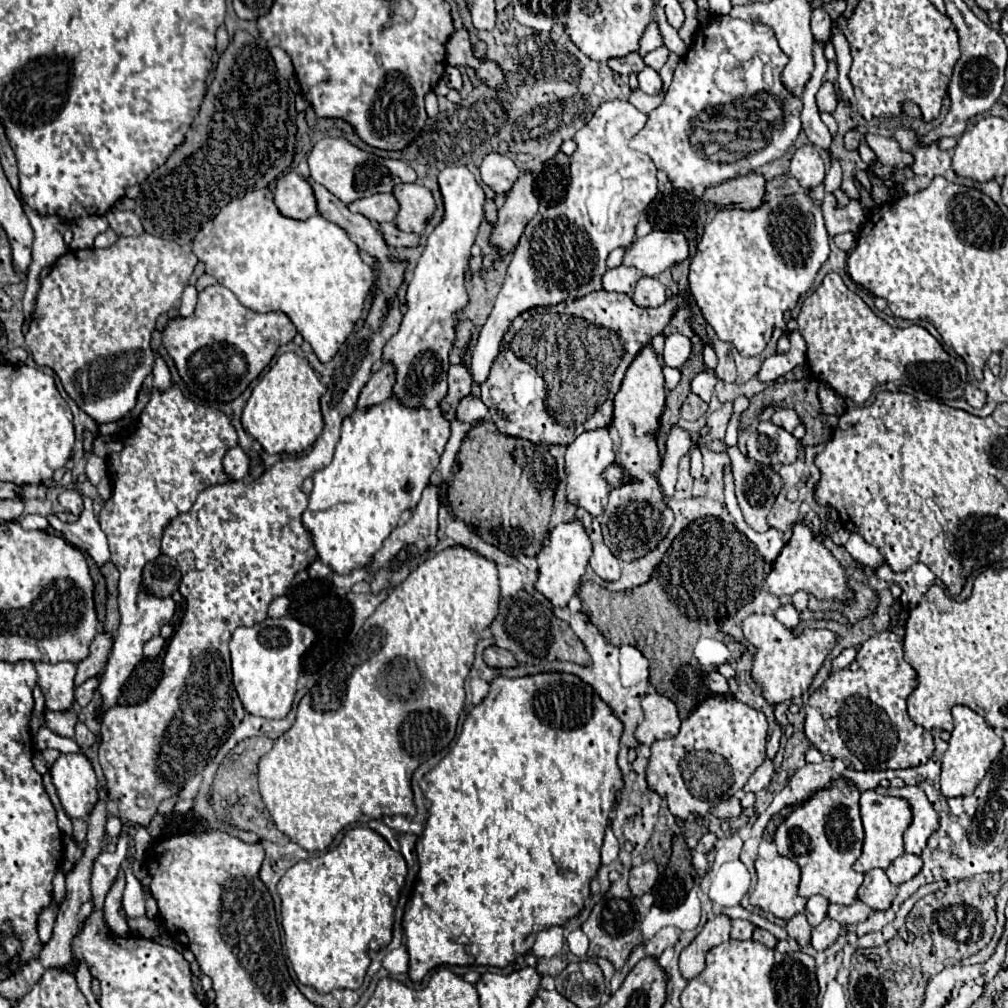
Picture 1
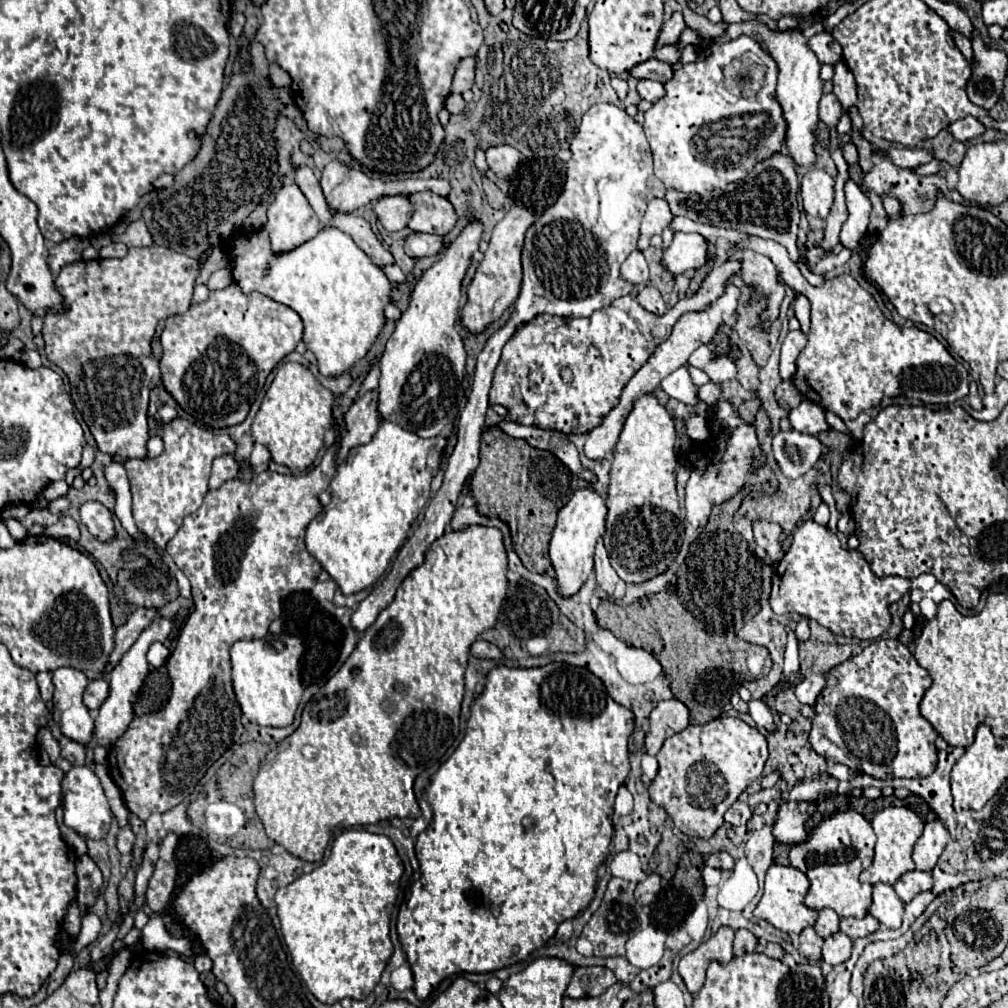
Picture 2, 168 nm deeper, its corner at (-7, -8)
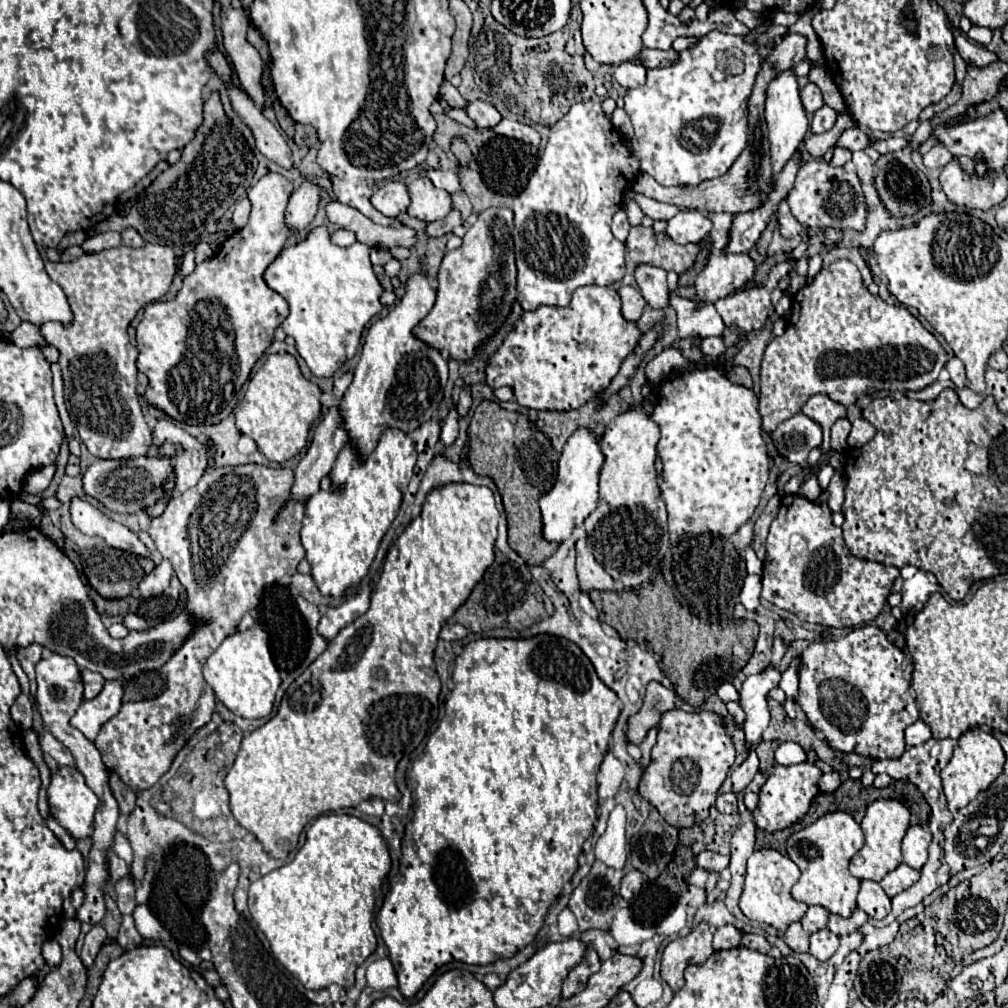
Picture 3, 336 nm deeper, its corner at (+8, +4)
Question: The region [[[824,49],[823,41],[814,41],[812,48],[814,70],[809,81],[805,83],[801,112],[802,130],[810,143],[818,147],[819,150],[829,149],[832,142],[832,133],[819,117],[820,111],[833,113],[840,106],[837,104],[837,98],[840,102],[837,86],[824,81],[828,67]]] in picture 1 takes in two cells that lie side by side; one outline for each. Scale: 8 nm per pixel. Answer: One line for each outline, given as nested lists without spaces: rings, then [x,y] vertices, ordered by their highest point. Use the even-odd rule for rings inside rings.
[[[814,41],[812,55],[814,58],[814,70],[809,81],[805,83],[802,94],[803,110],[801,112],[802,130],[807,135],[810,143],[818,149],[829,149],[832,142],[832,133],[819,117],[820,110],[816,104],[816,95],[819,87],[824,82],[828,61],[824,54],[823,41]]]
[[[824,81],[816,95],[816,104],[820,111],[833,113],[840,104],[837,104],[837,98],[840,102],[837,86],[831,82]]]

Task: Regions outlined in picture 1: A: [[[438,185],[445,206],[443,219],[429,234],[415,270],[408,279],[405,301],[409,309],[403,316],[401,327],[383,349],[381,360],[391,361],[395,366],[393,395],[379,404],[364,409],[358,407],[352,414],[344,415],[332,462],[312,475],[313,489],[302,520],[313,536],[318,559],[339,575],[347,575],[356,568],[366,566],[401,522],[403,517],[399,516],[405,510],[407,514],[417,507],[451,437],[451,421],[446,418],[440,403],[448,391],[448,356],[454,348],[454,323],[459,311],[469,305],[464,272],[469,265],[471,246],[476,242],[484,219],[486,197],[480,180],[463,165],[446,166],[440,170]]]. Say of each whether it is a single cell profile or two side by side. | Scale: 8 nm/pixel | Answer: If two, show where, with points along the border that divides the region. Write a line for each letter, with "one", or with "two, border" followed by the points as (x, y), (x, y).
A: two, border (393, 395), (396, 395), (406, 405), (410, 406), (424, 405), (430, 408), (439, 405)

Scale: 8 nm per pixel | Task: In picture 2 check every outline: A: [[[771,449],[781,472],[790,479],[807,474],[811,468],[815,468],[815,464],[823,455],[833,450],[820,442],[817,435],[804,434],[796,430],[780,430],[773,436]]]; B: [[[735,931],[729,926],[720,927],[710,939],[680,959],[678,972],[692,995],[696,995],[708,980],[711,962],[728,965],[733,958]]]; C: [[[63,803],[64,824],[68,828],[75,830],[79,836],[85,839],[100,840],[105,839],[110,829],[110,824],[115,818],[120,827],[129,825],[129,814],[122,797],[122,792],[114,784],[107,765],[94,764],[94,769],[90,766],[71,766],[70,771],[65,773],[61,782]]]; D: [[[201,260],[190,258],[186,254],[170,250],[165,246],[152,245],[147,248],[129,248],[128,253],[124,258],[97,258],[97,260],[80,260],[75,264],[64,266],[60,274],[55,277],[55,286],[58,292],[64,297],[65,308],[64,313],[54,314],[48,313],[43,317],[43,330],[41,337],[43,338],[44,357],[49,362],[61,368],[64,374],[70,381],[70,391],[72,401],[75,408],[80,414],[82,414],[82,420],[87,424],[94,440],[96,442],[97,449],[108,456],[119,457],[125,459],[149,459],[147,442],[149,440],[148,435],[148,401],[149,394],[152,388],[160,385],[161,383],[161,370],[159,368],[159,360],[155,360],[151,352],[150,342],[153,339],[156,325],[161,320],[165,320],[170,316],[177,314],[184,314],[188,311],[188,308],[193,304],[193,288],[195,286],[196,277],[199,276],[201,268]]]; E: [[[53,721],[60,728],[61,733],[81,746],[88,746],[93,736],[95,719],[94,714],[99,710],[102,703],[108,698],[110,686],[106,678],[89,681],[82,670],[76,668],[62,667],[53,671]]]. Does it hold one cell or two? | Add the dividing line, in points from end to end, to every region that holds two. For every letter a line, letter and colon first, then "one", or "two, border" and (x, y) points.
A: one
B: one
C: two, border (94, 769), (93, 771), (101, 784), (114, 817)
D: one
E: two, border (89, 681), (83, 691), (82, 700), (92, 713)

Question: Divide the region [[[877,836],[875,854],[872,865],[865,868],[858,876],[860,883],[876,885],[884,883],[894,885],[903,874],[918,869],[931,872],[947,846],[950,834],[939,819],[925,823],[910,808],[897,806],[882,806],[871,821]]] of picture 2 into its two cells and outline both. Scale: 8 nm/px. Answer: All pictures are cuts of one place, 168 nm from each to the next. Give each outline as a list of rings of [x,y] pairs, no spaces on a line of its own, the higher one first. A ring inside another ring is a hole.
[[[884,805],[881,811],[874,816],[871,825],[877,836],[874,859],[872,865],[865,868],[858,878],[863,884],[894,885],[903,874],[915,870],[915,862],[912,859],[913,848],[918,838],[922,836],[925,822],[910,808]]]
[[[939,819],[925,823],[922,836],[913,848],[915,869],[927,873],[935,868],[950,839],[949,831],[944,826]]]

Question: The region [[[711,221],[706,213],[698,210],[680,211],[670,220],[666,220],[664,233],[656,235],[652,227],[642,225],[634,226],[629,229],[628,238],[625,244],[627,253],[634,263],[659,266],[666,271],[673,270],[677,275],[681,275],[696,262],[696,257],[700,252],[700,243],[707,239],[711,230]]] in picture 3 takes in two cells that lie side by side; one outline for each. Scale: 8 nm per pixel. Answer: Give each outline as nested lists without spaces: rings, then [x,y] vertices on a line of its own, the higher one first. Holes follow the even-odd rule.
[[[698,210],[680,211],[670,220],[666,220],[664,233],[676,244],[700,243],[707,239],[711,226],[706,213]]]
[[[642,225],[629,229],[625,244],[632,262],[673,270],[677,275],[692,267],[700,252],[698,243],[676,244],[666,233],[656,235],[652,227]]]

